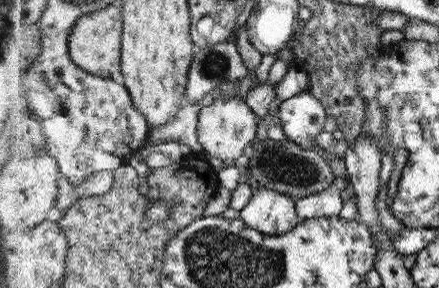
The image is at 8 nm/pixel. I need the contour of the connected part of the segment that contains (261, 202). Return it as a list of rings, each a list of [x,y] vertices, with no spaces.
[[[260,184],[255,191],[255,197],[241,212],[241,217],[249,227],[262,231],[265,235],[281,235],[301,222],[296,212],[296,202],[288,195]]]

